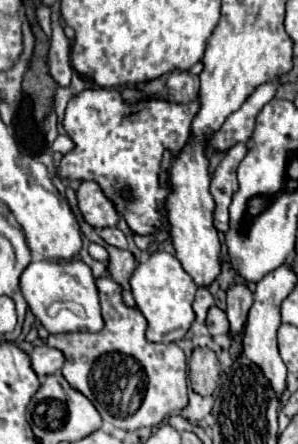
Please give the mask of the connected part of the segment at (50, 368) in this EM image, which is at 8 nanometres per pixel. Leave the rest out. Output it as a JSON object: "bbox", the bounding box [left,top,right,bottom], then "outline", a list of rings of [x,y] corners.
{"bbox":[31,344,65,378],"outline":[[[43,344],[43,346],[37,346],[37,348],[31,352],[31,364],[33,364],[35,374],[37,374],[39,378],[45,378],[45,376],[49,376],[49,374],[61,372],[61,368],[63,368],[63,364],[65,364],[65,356],[63,356],[61,350]]]}

